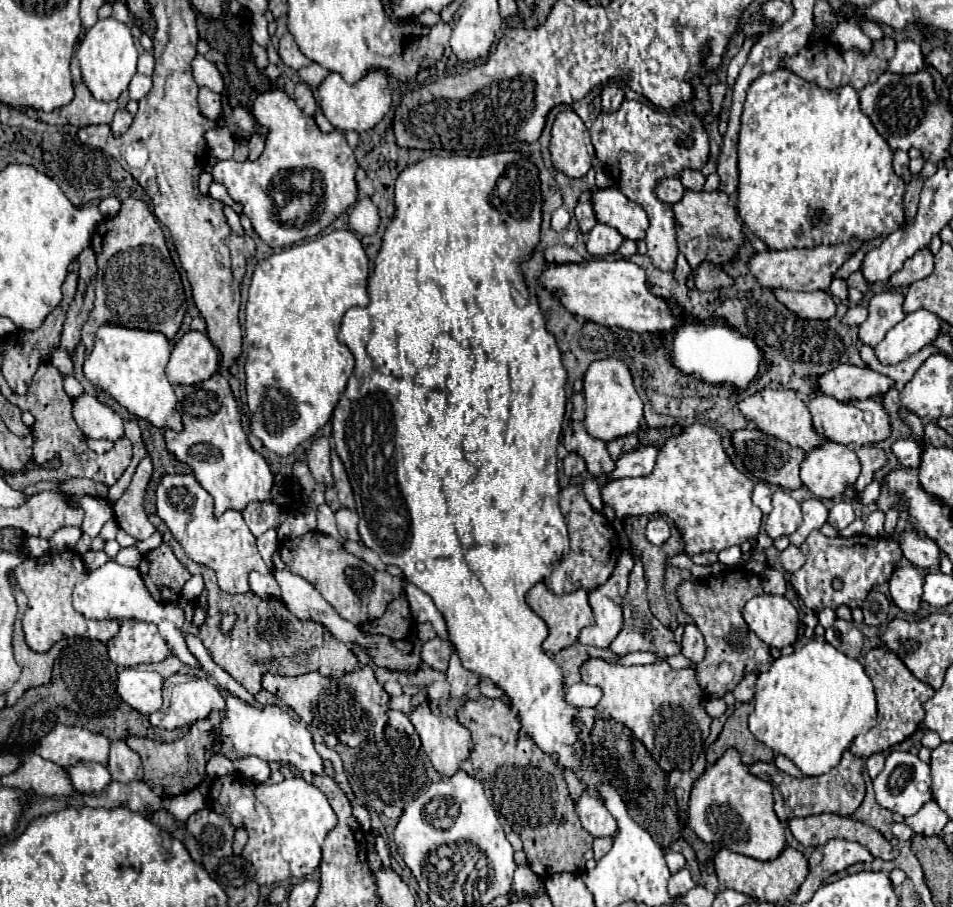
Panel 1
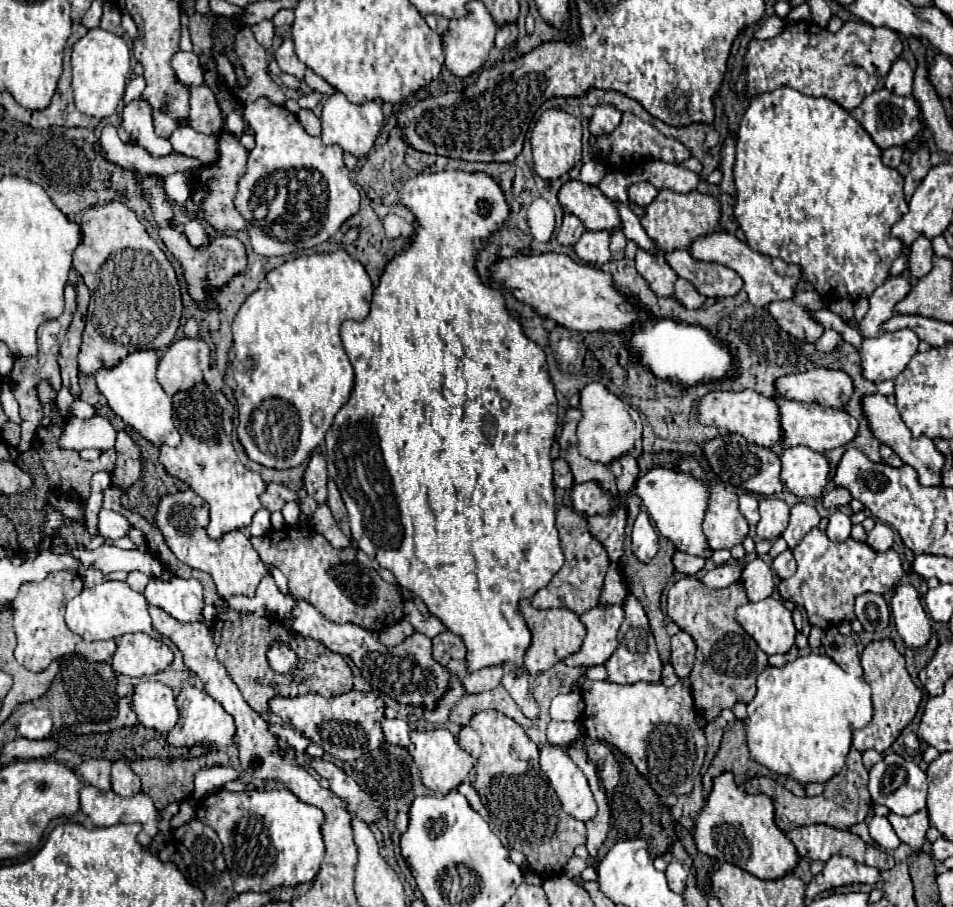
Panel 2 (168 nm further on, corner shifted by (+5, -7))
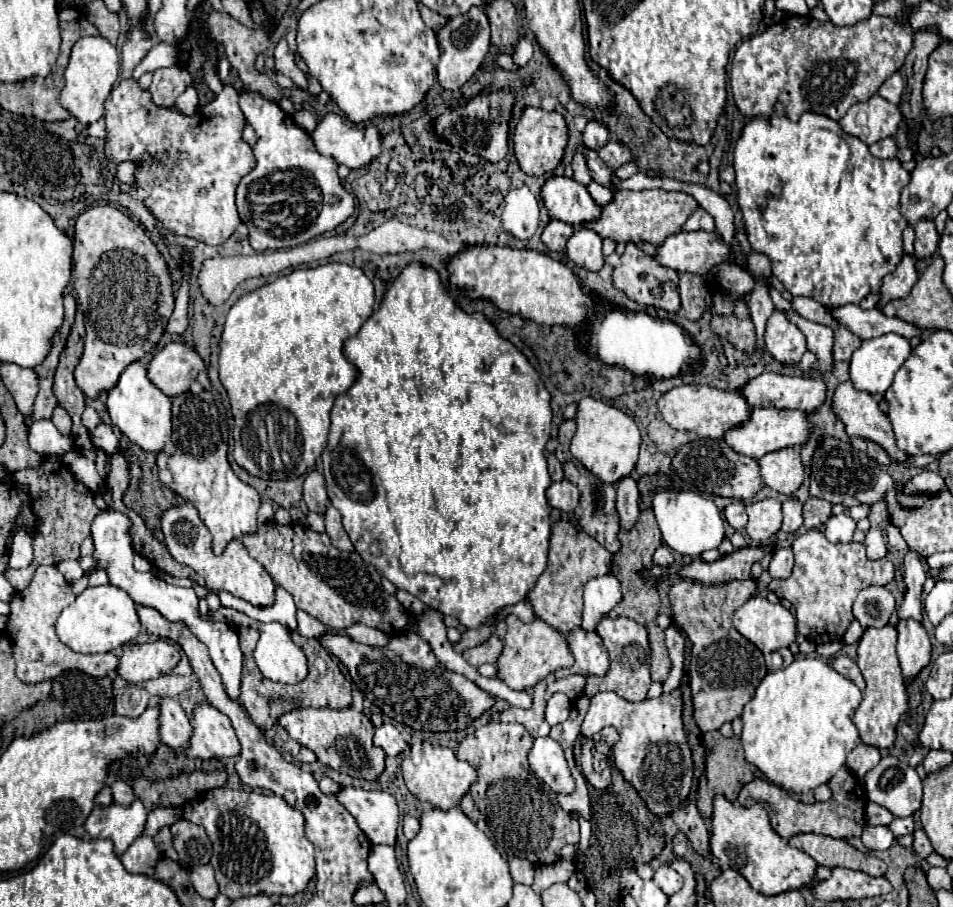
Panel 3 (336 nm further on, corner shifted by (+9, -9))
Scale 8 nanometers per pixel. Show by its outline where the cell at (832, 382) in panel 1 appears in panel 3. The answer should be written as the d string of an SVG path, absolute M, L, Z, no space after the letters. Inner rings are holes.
M762 373L742 389L742 395L752 407L772 405L778 409L800 409L812 413L826 401L826 391L828 383L822 379Z

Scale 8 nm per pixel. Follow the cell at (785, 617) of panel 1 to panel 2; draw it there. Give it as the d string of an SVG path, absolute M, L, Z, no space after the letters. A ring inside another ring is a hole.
M768 597L758 603L746 603L738 607L736 619L766 655L786 653L794 645L796 627L782 601Z

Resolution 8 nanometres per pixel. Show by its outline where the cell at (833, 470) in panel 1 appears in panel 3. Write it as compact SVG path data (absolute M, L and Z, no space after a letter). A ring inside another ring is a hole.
M792 447L764 455L760 459L760 469L762 481L782 495L794 495L804 481L804 463L800 451Z

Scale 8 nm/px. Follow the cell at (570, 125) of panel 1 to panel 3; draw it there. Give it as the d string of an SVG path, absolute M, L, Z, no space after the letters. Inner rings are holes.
M528 107L514 131L514 153L520 163L520 169L526 175L544 175L548 171L554 171L564 157L568 139L568 125L560 113Z

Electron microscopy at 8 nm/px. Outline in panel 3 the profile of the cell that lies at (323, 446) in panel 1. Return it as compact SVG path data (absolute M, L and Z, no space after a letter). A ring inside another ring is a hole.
M312 469L312 471L306 473L304 501L306 501L310 511L324 515L326 503L328 503L328 495L326 495L326 485L324 485L324 475L318 469Z

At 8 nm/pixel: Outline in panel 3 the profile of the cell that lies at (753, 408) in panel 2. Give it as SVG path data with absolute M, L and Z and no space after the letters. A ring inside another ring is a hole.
M680 385L672 391L664 393L658 399L658 409L668 425L680 431L698 433L698 437L712 437L720 439L728 429L734 429L736 425L744 425L748 421L748 413L752 407L744 399L742 393L728 393L720 389L712 389L708 385Z

